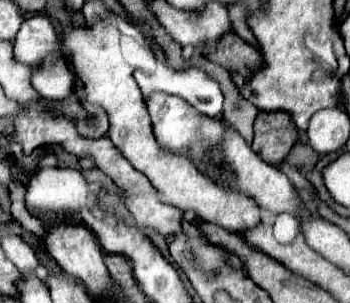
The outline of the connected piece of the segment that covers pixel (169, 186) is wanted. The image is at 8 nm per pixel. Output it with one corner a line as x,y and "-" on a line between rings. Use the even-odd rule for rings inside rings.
101,16
101,20
93,28
73,28
73,26
65,28
63,36
65,36
63,48
71,58
77,78
85,86
85,94
87,94
85,100
89,104
99,104
105,110
109,118
111,142
139,172
143,172
149,178
149,182
157,188
163,202
185,212
195,212
195,216
199,216
201,220
231,232
243,232
259,224
261,212
251,198
237,192
229,192
213,184
185,158
179,156
175,158
173,154
161,150
161,146
153,136
149,112
143,102
141,90
133,78
135,68
129,66
123,58
121,32
113,24
111,16
109,18

